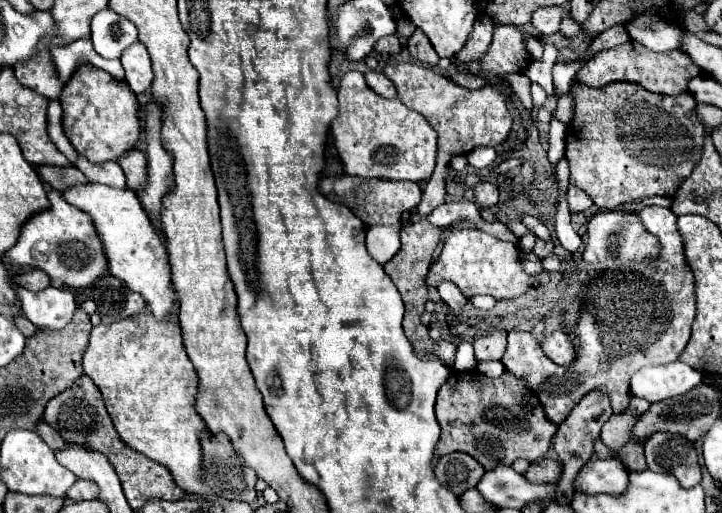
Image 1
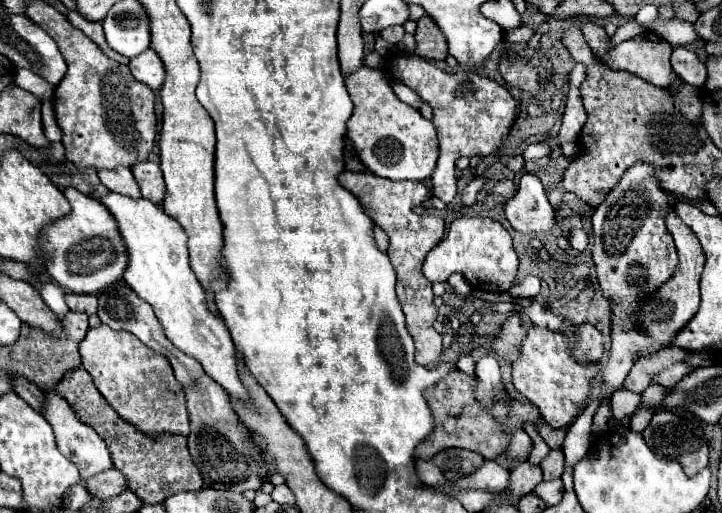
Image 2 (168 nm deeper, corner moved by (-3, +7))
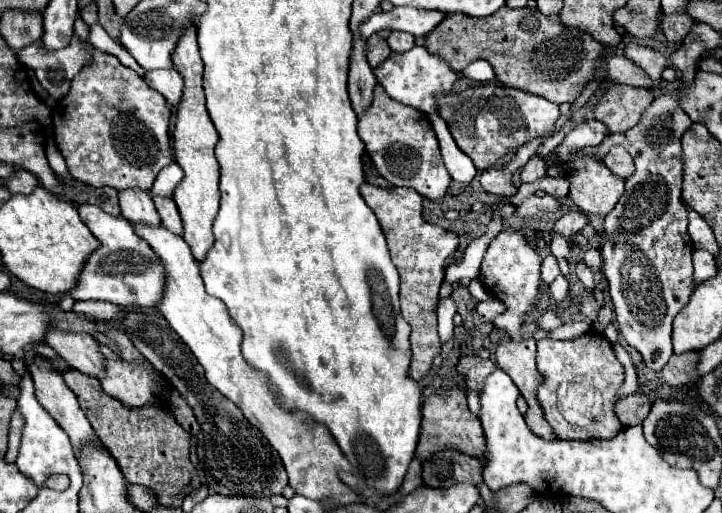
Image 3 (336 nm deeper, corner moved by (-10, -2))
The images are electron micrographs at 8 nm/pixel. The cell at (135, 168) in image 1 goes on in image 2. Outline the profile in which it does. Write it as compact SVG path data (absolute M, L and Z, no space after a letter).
M142 162L142 164L132 166L132 172L142 190L142 196L148 198L150 202L154 202L156 206L160 206L160 202L164 200L164 194L166 194L160 166L154 162Z

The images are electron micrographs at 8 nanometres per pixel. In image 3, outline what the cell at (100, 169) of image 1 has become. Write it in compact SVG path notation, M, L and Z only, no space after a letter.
M123 189L119 191L119 205L121 205L121 215L127 221L139 221L147 225L159 225L159 213L155 211L155 205L151 201L151 195L143 189Z

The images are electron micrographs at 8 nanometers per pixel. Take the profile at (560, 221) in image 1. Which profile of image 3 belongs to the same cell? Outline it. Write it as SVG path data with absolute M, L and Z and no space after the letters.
M589 249L589 251L585 251L583 263L585 263L587 267L591 267L593 271L599 271L599 269L601 269L601 253L599 253L599 249Z

